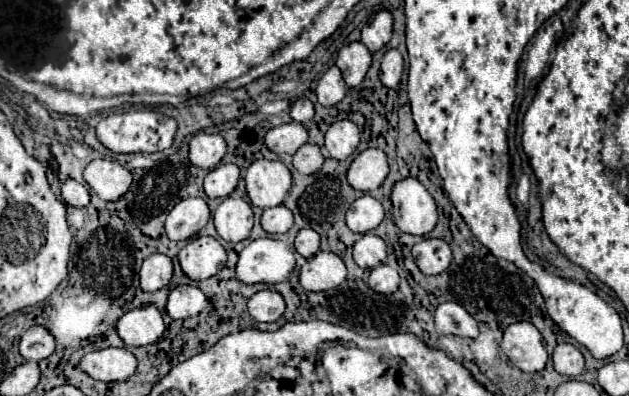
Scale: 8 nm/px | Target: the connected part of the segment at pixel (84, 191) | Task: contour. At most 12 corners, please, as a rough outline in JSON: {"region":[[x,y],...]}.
{"region":[[75,179],[61,185],[63,201],[71,207],[89,205],[89,189]]}

